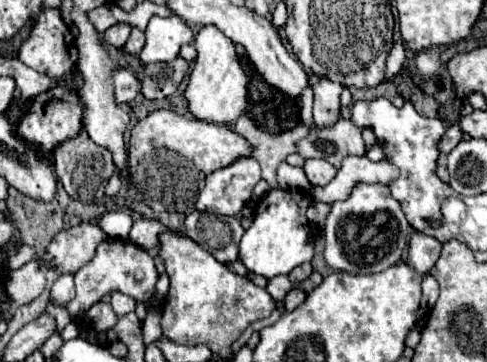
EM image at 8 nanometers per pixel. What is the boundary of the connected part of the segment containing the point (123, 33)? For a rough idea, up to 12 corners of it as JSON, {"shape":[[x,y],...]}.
{"shape":[[128,23],[104,31],[106,43],[120,49],[130,37]]}

